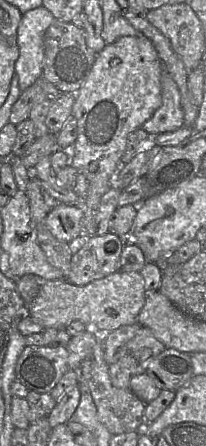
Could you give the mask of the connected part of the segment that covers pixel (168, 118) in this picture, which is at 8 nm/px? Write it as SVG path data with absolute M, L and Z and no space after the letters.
M165 70L161 76L161 96L161 106L142 125L151 136L175 131L184 125L180 91L176 82Z

